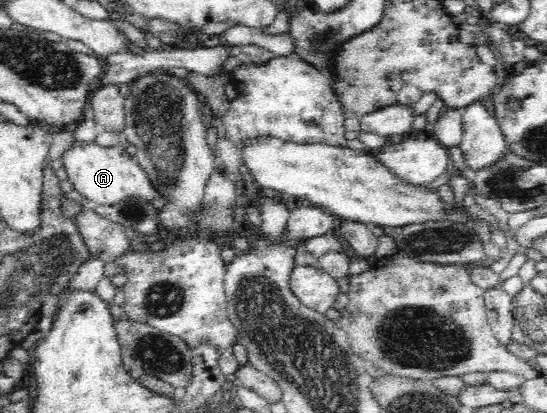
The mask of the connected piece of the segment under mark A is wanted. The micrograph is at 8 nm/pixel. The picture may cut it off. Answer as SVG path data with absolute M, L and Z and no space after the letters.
M73 140L71 148L65 150L60 158L60 165L65 168L74 190L94 203L117 206L127 198L137 198L160 210L167 202L167 197L159 192L149 179L147 171L141 167L141 161L135 155L124 155L117 146L103 147L95 143L81 144Z

